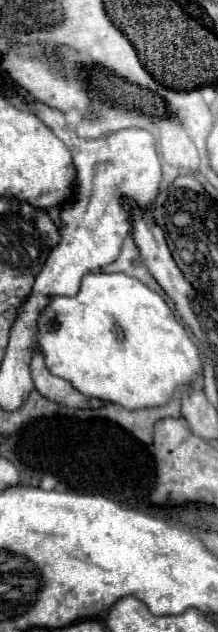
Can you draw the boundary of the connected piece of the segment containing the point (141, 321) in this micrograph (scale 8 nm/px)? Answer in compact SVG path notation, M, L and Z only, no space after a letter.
M90 272L82 278L76 296L52 296L36 322L36 340L50 374L72 382L72 386L84 396L112 402L128 410L166 404L172 392L178 386L192 382L202 366L198 346L186 328L174 318L174 312L164 298L126 274Z

